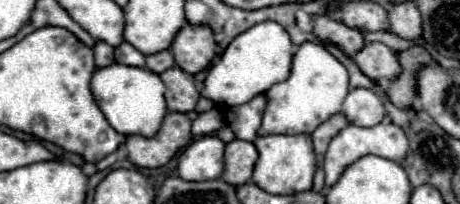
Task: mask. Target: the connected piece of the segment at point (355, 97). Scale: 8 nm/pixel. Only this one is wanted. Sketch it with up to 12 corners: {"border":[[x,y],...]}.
{"border":[[351,89],[343,113],[353,125],[373,127],[385,107],[371,89]]}

